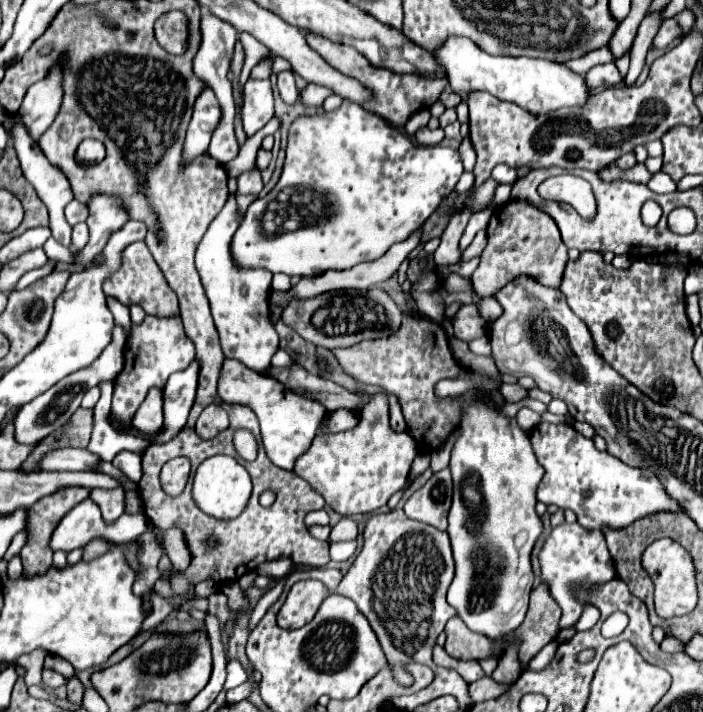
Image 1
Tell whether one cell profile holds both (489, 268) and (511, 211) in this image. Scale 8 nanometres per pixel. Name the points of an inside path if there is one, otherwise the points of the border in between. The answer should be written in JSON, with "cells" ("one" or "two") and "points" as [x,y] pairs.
{"cells":"one","points":[[497,241]]}

